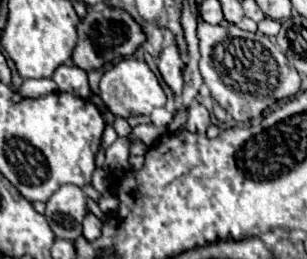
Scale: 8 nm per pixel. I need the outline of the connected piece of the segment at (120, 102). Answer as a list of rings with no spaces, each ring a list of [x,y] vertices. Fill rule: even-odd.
[[[126,58],[114,64],[110,70],[106,70],[100,78],[100,98],[106,104],[106,108],[114,116],[130,118],[138,114],[150,114],[154,108],[162,108],[166,104],[166,94],[154,76],[154,72],[148,68],[144,60]]]

